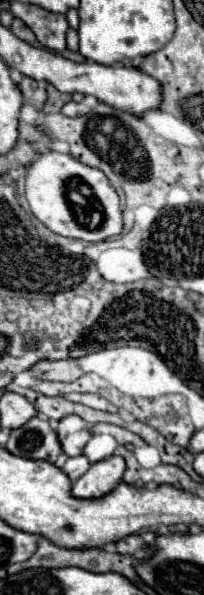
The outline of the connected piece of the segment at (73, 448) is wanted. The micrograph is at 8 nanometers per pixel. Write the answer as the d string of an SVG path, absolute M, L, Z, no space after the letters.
M66 415L64 419L60 419L56 425L56 433L58 433L58 441L62 445L62 451L68 457L76 457L78 453L82 453L84 445L90 439L90 431L88 431L86 423L74 415Z

